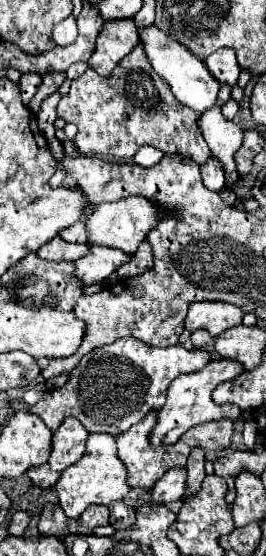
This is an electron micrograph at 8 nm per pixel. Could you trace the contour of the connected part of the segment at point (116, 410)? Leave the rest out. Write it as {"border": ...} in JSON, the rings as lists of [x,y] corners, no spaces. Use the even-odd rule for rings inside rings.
{"border":[[[131,336],[119,338],[107,346],[91,350],[69,374],[67,384],[47,390],[45,396],[35,406],[31,406],[31,412],[39,414],[51,430],[57,430],[63,418],[75,416],[81,420],[87,432],[105,432],[119,436],[125,428],[129,428],[127,424],[123,424],[127,416],[131,416],[133,426],[149,412],[163,408],[169,382],[173,382],[179,374],[201,370],[209,360],[209,352],[193,352],[183,348],[181,344],[175,344],[171,348],[151,348]]]}

